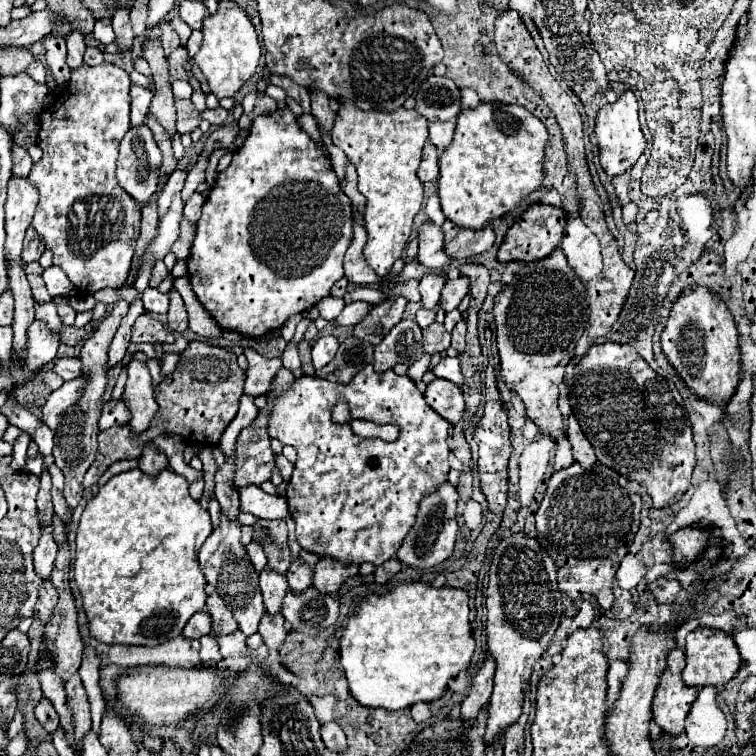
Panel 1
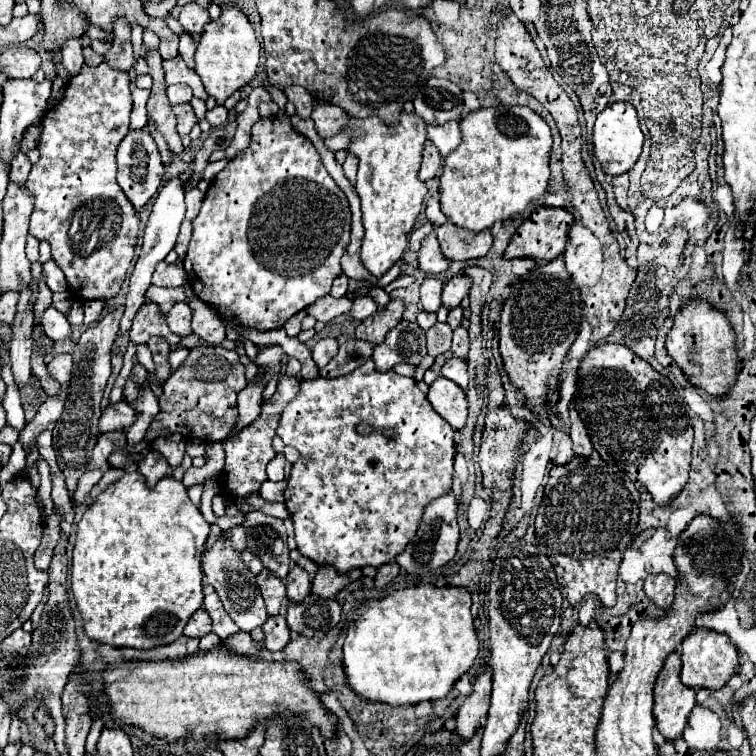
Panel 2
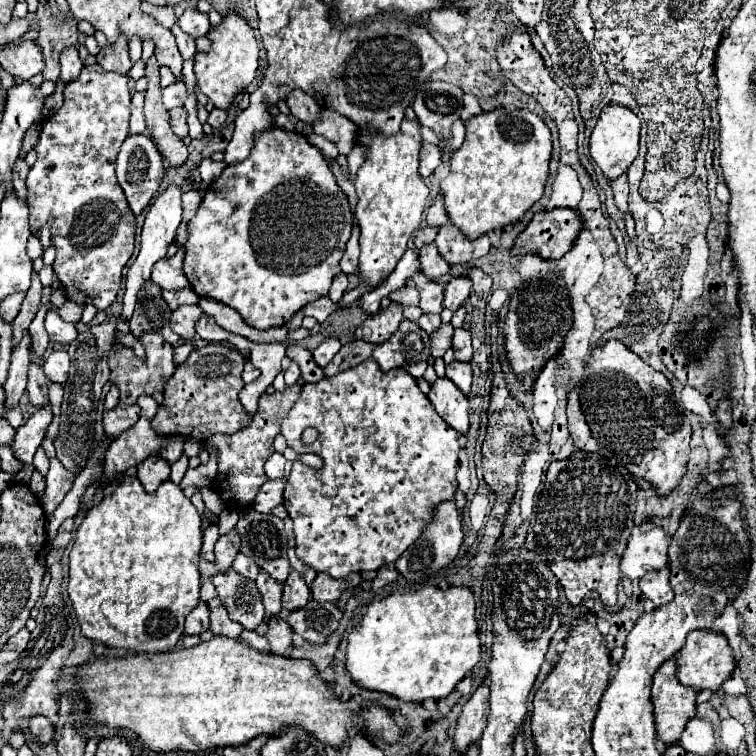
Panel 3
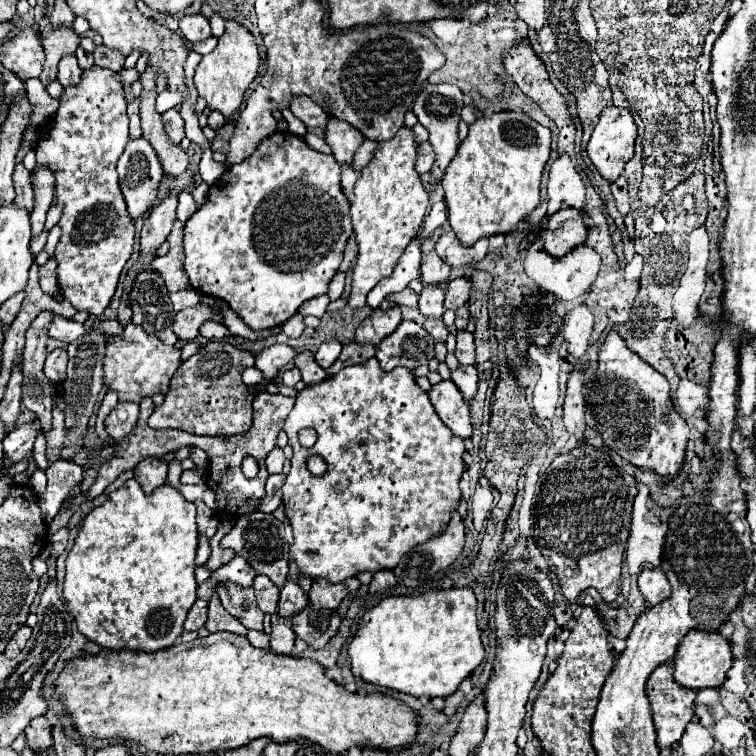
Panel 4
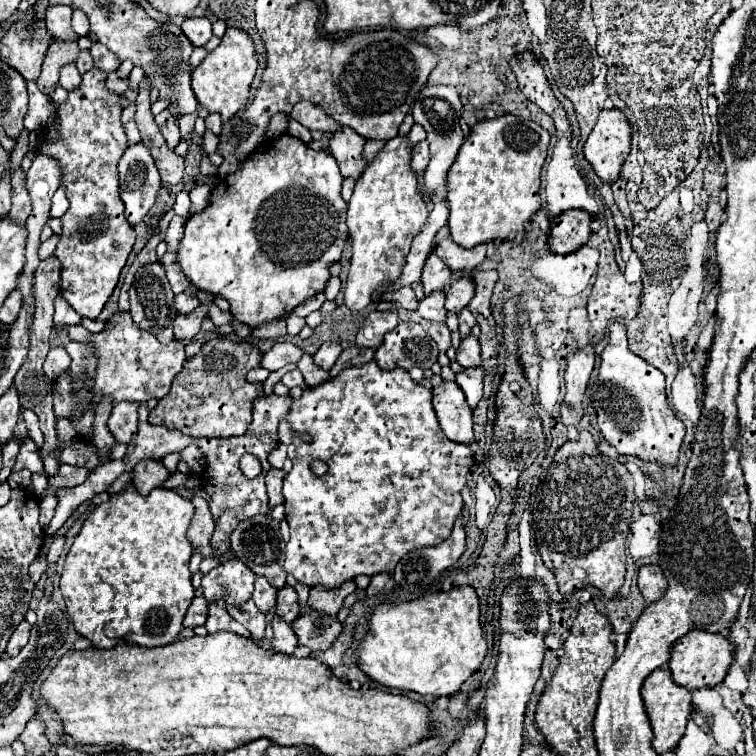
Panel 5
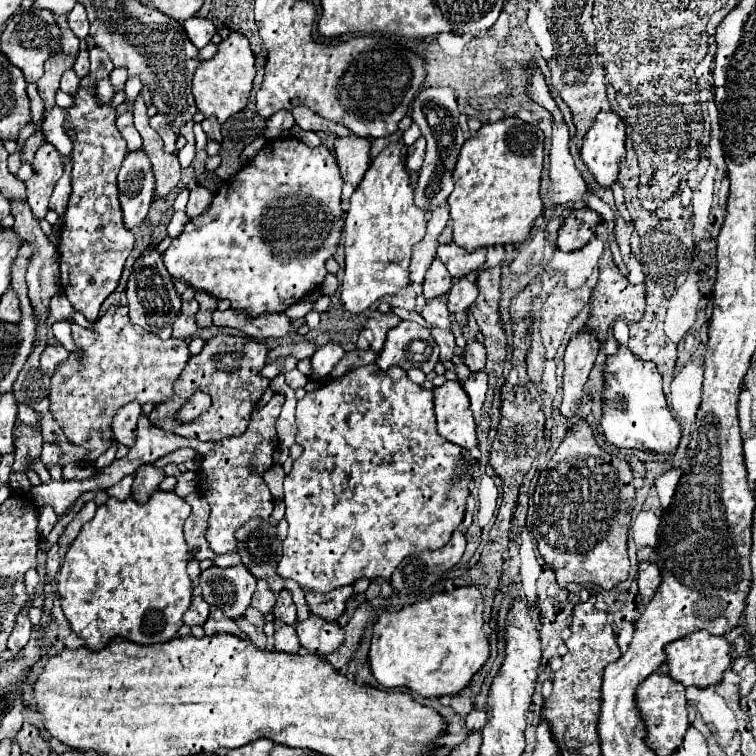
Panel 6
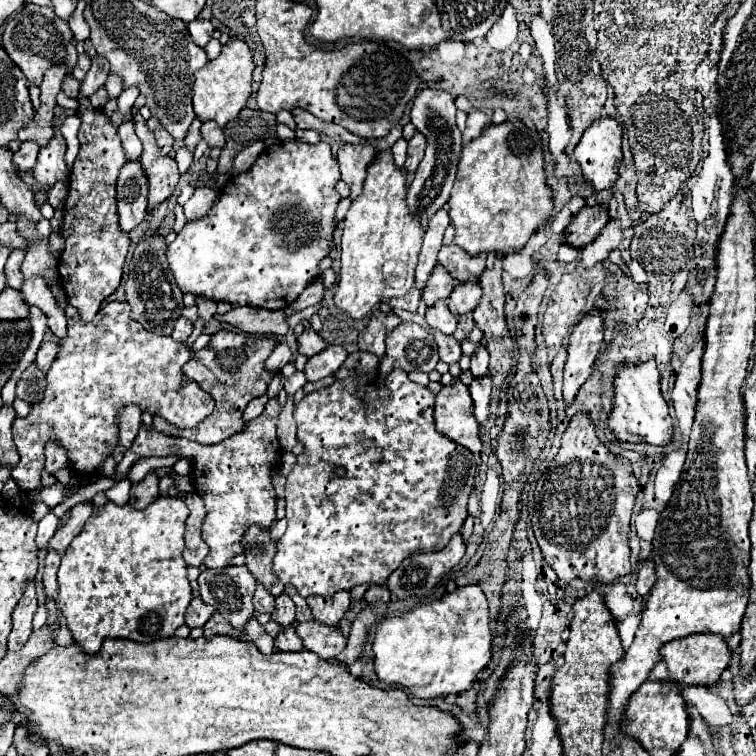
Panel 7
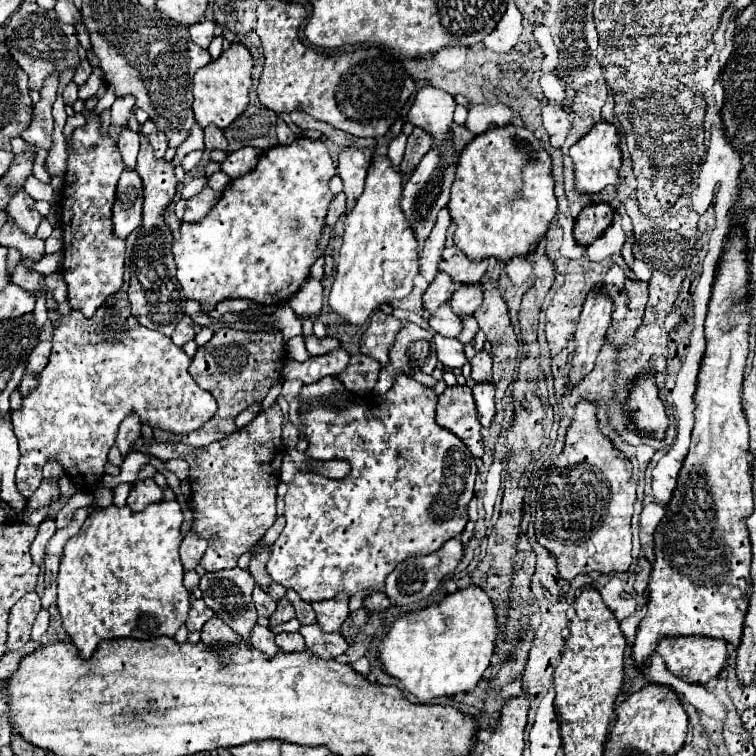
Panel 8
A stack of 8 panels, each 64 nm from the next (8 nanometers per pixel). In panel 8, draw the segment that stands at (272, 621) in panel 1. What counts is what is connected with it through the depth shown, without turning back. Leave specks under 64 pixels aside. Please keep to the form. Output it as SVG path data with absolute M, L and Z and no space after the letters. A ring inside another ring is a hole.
M282 632L276 636L276 644L282 652L302 652L306 646L304 646L304 638L298 634L298 632Z

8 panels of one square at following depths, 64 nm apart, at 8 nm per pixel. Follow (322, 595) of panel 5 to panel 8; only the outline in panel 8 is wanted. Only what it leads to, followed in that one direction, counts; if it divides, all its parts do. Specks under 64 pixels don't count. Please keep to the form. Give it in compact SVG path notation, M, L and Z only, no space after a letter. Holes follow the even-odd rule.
M340 592L332 600L312 602L312 608L316 612L318 626L324 628L324 632L338 632L350 612L348 610L348 594Z

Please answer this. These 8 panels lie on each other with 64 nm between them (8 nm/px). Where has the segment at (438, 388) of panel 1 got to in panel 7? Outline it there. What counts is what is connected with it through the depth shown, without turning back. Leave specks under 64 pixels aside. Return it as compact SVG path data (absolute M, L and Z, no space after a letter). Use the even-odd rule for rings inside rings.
M462 382L442 386L434 406L436 430L456 444L478 454L482 444L478 438L478 422L472 416L472 398Z

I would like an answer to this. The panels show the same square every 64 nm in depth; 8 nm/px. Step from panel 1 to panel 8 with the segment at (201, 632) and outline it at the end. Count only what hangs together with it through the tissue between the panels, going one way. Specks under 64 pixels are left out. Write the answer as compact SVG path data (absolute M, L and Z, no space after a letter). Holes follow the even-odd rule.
M196 598L192 600L192 606L190 606L190 612L188 612L188 620L186 620L186 626L190 632L194 630L202 630L202 626L208 622L208 618L212 618L214 612L212 608L208 608L204 604L202 598Z

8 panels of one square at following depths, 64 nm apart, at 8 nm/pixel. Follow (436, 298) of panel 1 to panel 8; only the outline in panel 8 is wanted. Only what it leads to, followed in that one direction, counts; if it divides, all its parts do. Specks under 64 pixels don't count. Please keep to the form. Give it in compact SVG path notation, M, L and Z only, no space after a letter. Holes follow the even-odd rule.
M442 304L436 312L430 314L428 324L442 336L448 338L456 338L458 332L462 330L462 320L452 312L452 308L448 304Z

